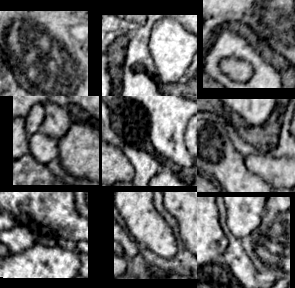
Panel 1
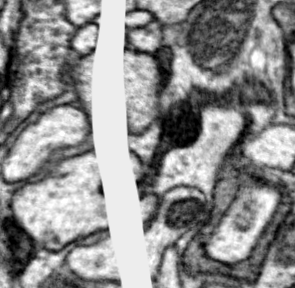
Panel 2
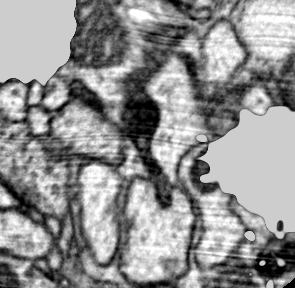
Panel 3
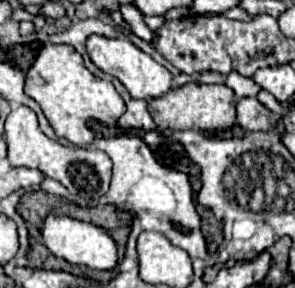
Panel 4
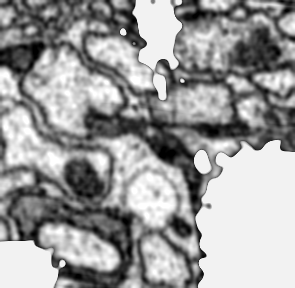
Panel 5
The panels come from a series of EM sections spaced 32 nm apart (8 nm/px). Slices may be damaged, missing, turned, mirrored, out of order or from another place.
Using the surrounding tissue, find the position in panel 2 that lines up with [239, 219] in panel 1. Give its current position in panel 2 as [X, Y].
[85, 256]

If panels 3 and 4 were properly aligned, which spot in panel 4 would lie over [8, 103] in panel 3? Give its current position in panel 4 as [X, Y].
[278, 74]

